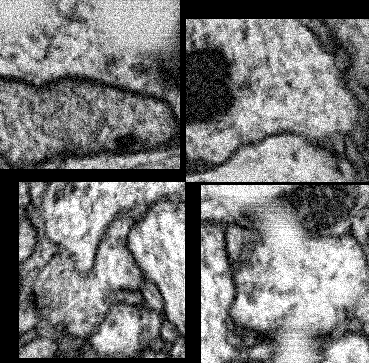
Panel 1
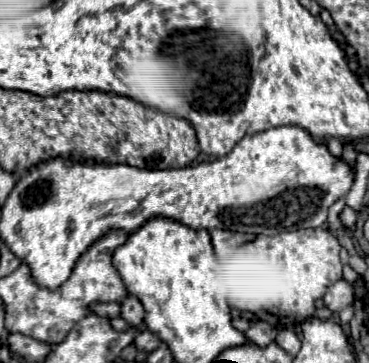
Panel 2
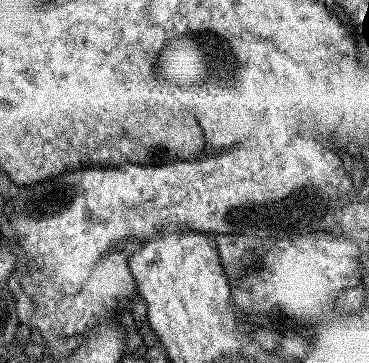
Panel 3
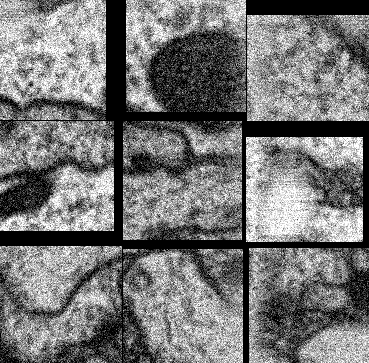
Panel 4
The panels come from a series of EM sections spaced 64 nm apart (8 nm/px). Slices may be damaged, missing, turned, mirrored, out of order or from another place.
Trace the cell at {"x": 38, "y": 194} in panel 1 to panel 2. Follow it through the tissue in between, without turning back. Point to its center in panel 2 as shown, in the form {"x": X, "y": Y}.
{"x": 2, "y": 184}

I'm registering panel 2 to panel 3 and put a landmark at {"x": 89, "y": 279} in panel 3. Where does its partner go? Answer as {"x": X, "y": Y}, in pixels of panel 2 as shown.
{"x": 68, "y": 282}

